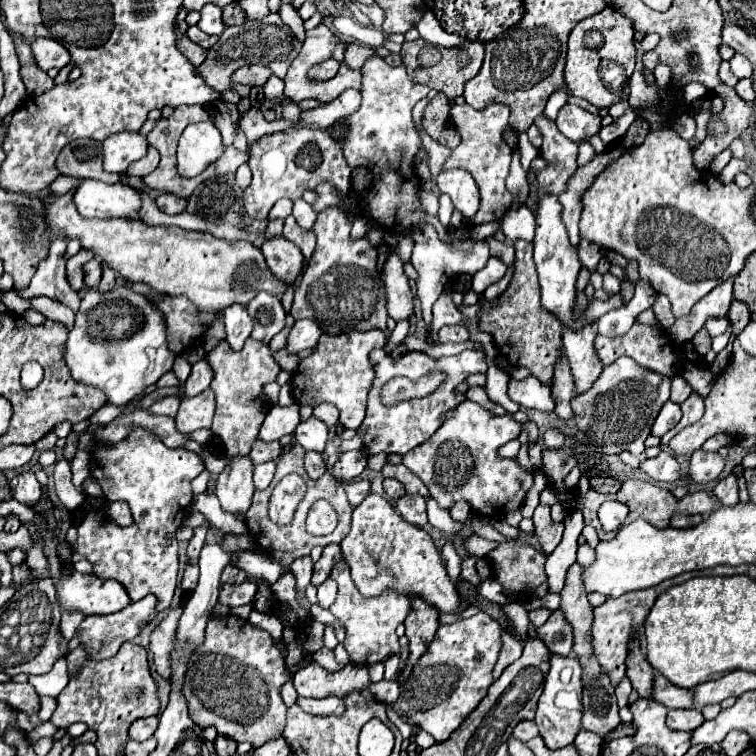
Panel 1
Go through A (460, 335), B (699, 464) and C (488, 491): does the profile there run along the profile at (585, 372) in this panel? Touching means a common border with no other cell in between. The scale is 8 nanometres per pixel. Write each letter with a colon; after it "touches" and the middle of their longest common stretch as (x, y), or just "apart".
A: apart
B: apart
C: apart

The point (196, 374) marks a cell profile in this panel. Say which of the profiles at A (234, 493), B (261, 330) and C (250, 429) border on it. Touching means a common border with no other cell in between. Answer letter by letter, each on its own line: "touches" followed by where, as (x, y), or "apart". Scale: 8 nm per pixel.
A: apart
B: apart
C: touches (211, 368)

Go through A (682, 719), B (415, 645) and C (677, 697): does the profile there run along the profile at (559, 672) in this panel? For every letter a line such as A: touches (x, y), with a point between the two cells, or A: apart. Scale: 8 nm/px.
A: apart
B: apart
C: apart

